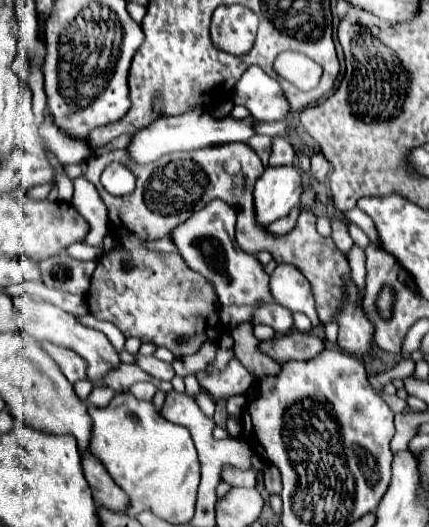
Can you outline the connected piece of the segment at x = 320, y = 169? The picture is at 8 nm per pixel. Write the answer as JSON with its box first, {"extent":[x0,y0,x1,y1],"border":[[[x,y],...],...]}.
{"extent":[311,151,329,181],"border":[[[317,151],[313,157],[311,157],[311,169],[313,169],[313,177],[317,181],[325,181],[327,179],[327,173],[329,173],[329,161],[325,159],[325,155],[321,151]]]}

